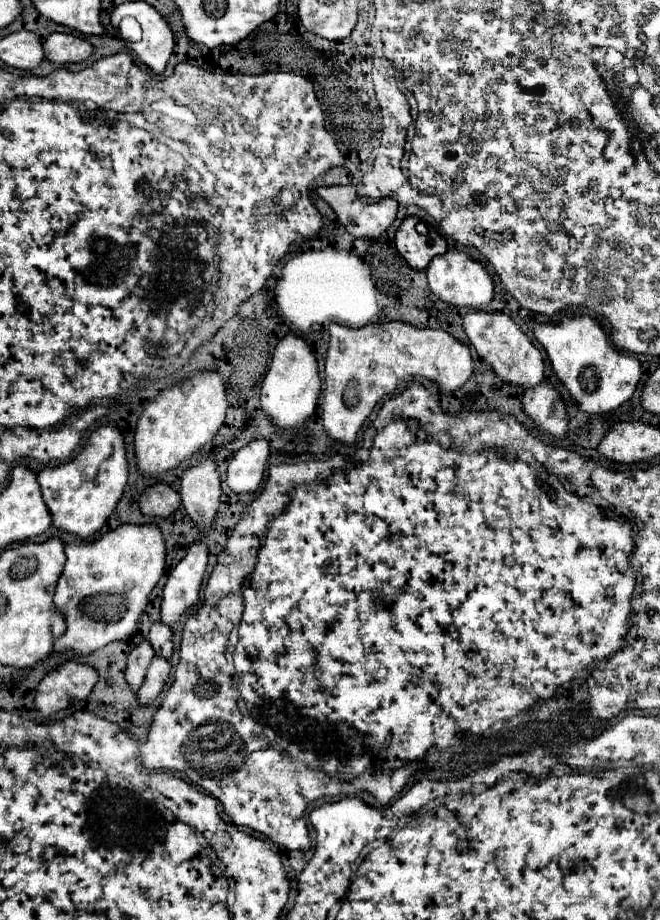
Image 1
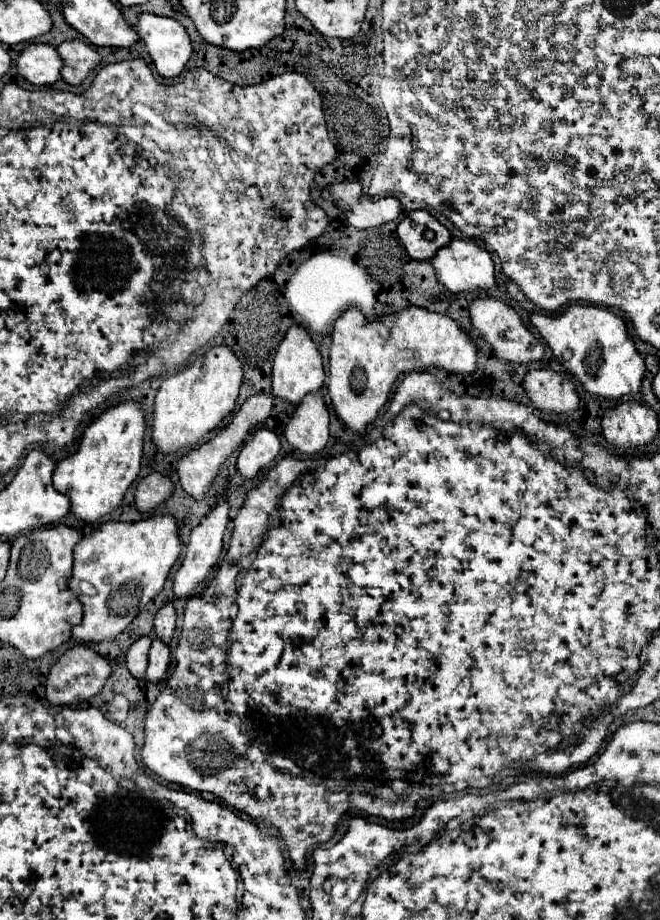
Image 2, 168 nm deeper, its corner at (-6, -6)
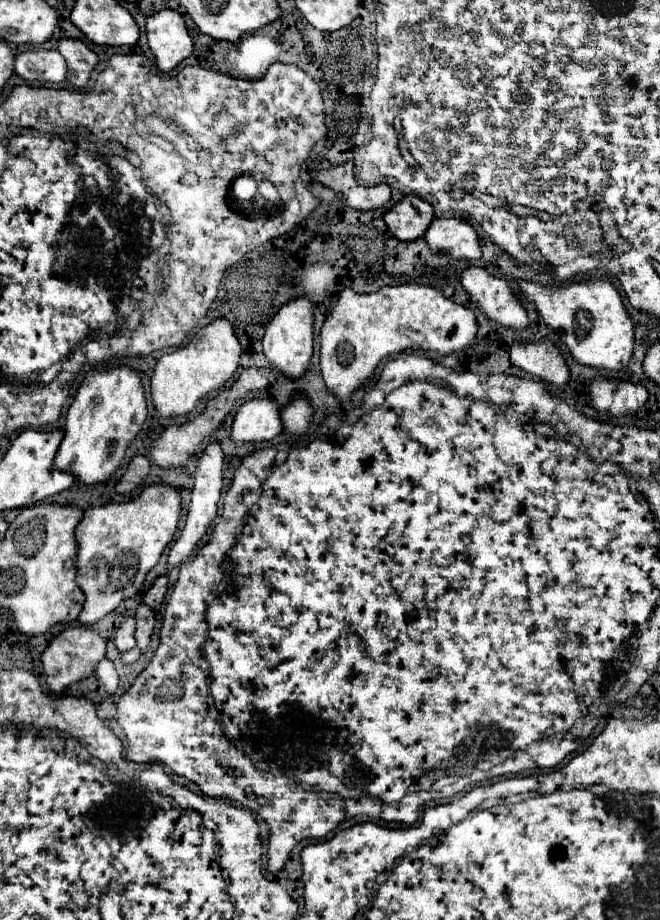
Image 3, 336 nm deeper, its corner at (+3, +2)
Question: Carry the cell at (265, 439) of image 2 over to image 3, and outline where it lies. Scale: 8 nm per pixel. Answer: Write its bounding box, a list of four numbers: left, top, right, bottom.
[232,399,282,443]

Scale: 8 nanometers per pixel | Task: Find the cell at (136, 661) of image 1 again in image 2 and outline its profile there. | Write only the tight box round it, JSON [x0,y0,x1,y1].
[127,637,151,679]

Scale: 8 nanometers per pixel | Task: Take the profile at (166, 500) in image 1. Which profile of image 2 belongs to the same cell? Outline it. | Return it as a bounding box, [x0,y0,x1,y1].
[135,473,173,513]

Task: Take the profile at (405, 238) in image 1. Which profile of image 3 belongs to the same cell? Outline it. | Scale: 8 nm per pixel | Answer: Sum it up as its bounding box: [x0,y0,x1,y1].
[384,195,434,241]

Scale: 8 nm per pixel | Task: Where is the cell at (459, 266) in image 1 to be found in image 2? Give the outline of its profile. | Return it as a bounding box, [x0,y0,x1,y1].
[433,237,495,293]

